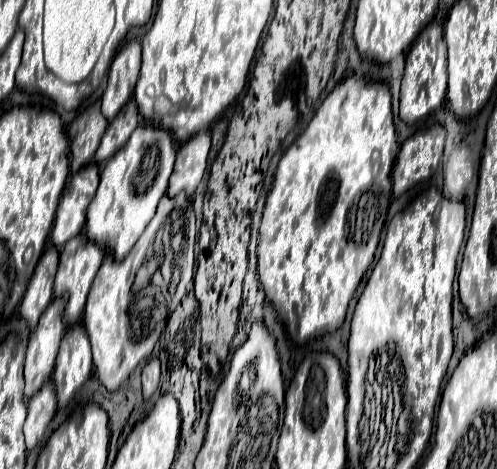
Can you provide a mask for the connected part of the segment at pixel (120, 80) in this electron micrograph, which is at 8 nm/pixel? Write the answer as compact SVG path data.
M129 39L115 55L107 71L107 89L101 97L101 113L111 121L119 109L129 101L141 67L141 45Z

